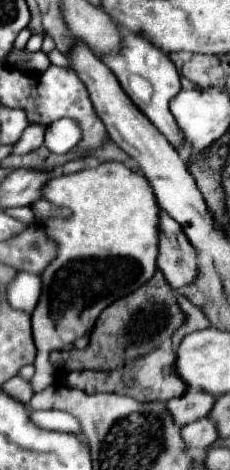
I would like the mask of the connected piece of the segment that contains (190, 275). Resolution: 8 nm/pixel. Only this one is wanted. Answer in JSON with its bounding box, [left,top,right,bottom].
[159,210,197,290]

